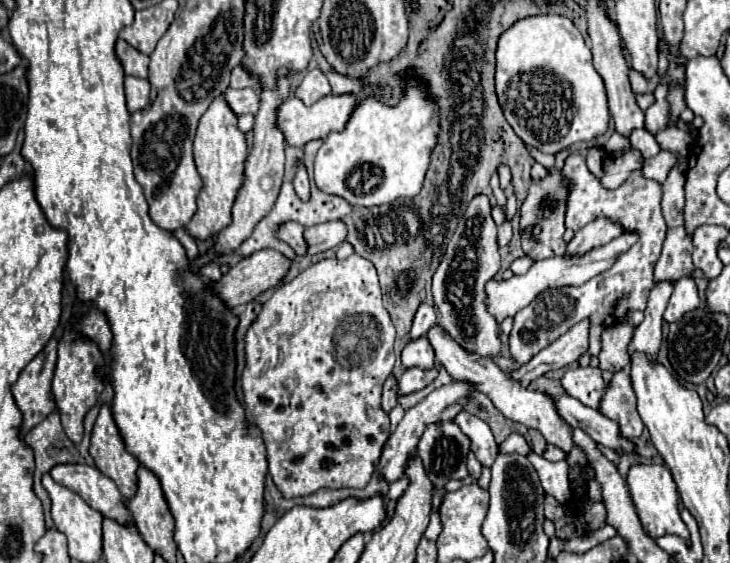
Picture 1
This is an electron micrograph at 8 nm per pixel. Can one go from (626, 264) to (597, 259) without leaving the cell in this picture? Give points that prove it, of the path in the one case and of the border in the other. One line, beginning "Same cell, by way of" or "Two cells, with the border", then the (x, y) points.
Two cells, with the border (583, 283), (609, 269), (615, 262), (615, 259), (627, 251), (635, 243), (636, 239)

